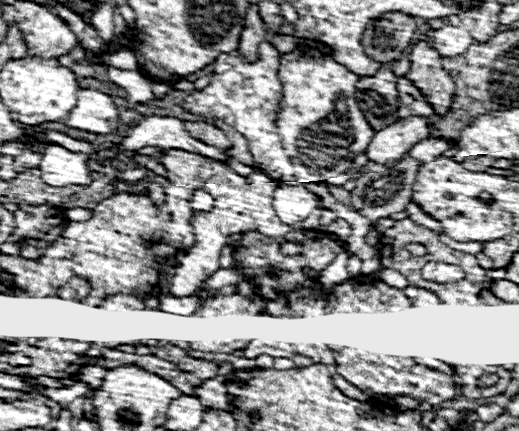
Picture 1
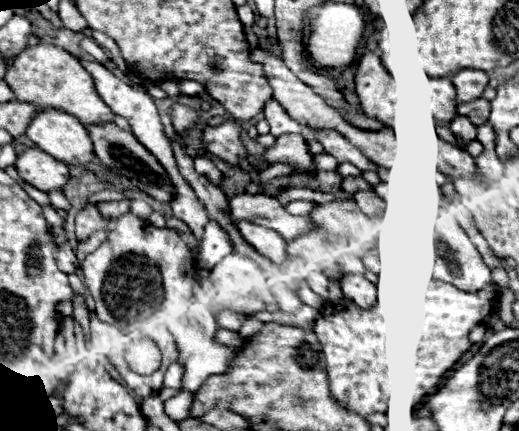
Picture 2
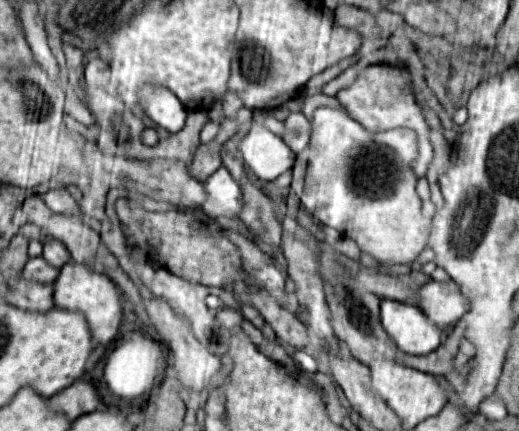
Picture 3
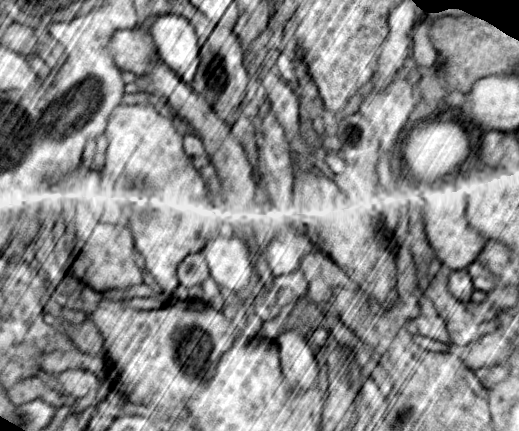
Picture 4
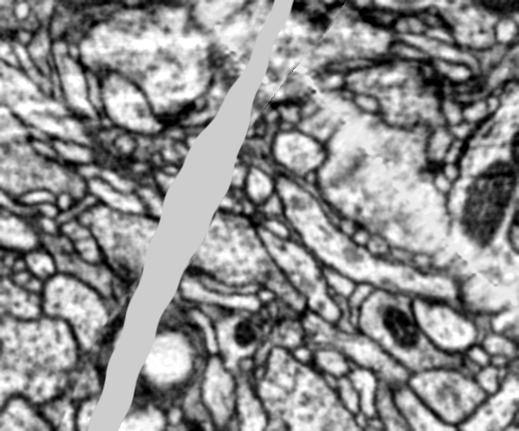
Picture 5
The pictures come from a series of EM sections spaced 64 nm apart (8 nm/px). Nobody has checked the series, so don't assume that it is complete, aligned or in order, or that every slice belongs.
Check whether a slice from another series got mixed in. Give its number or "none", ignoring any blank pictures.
1

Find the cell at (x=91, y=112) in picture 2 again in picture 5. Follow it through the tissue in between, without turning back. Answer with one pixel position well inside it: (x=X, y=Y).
(x=452, y=396)

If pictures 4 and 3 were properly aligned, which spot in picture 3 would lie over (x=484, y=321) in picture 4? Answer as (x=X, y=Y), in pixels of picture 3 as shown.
(x=17, y=231)

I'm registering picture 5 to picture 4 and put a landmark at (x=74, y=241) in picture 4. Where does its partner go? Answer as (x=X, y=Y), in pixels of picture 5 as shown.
(x=443, y=88)

